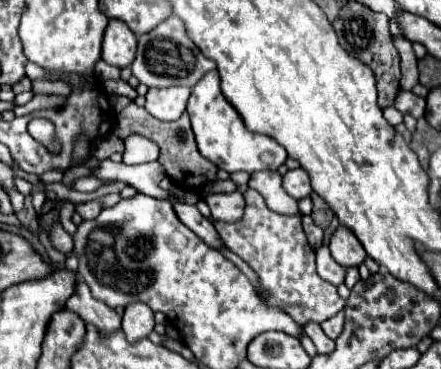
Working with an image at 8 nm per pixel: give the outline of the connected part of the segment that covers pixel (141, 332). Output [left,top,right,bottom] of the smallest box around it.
[122,302,154,342]

